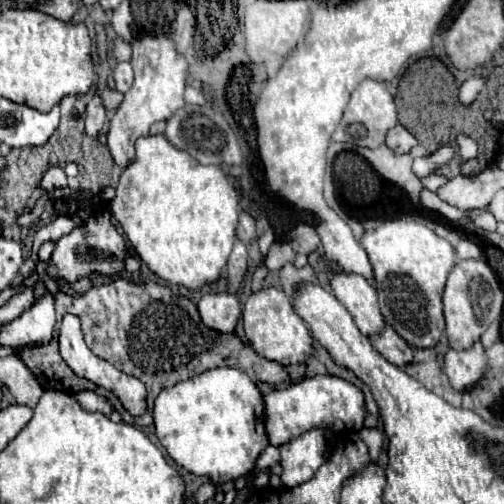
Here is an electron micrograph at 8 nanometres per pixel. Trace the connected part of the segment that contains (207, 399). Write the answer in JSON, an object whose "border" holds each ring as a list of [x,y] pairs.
{"border":[[[215,368],[161,390],[153,404],[159,442],[185,470],[223,484],[251,474],[259,454],[269,446],[263,424],[263,394],[237,368]]]}

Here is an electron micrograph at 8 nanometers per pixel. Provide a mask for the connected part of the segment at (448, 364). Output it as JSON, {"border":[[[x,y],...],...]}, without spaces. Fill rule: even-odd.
{"border":[[[477,342],[473,348],[455,352],[449,350],[445,354],[445,374],[449,376],[453,388],[463,390],[473,386],[487,368],[487,356],[483,346]]]}

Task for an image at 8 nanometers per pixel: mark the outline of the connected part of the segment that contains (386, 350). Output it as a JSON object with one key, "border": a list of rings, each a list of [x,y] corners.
{"border":[[[385,326],[385,330],[381,334],[371,336],[369,340],[371,340],[373,348],[385,356],[385,360],[389,360],[391,364],[395,364],[399,368],[411,364],[415,358],[415,348],[411,344],[407,344],[401,336],[397,336],[397,332],[391,326]]]}

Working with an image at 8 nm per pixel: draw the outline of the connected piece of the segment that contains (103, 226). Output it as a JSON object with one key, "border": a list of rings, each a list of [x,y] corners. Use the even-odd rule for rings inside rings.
{"border":[[[95,214],[95,216],[91,216],[89,222],[75,226],[69,234],[61,236],[55,242],[55,250],[49,260],[49,272],[51,272],[53,280],[57,280],[57,282],[65,280],[67,284],[73,284],[79,278],[89,276],[93,272],[97,272],[101,276],[115,276],[117,272],[121,272],[125,268],[127,254],[129,254],[127,242],[125,242],[123,234],[117,230],[117,226],[111,224],[111,216]]]}

